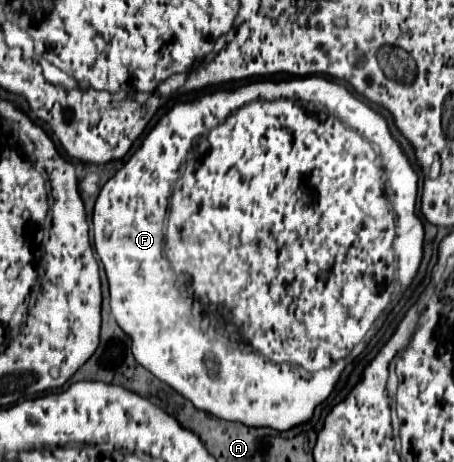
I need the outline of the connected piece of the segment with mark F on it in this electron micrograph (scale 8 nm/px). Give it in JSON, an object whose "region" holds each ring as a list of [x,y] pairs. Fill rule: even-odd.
{"region":[[[314,74],[314,76],[306,76],[306,78],[284,80],[284,82],[260,80],[260,82],[252,82],[252,84],[246,84],[246,86],[238,86],[238,88],[234,88],[234,90],[216,90],[216,92],[200,94],[200,96],[196,96],[196,98],[192,98],[192,100],[178,100],[178,104],[172,106],[170,112],[164,114],[164,116],[160,118],[160,122],[156,122],[156,126],[146,134],[146,138],[142,140],[140,148],[132,154],[132,158],[130,158],[130,160],[128,160],[128,162],[126,162],[126,164],[106,182],[106,184],[104,184],[104,188],[100,190],[98,200],[96,200],[94,218],[92,218],[94,232],[96,232],[94,246],[96,246],[96,252],[98,252],[100,260],[102,260],[102,264],[104,264],[106,278],[108,278],[108,284],[110,284],[110,308],[112,308],[112,316],[116,318],[118,326],[130,336],[130,340],[132,340],[132,354],[134,354],[136,362],[138,362],[142,368],[146,368],[148,372],[152,372],[158,380],[162,380],[162,382],[166,382],[170,388],[174,388],[178,394],[182,394],[184,398],[188,398],[198,410],[204,410],[204,412],[208,412],[208,414],[214,414],[214,416],[218,416],[218,418],[224,418],[224,420],[230,420],[230,422],[240,422],[240,424],[250,426],[250,428],[274,428],[274,430],[278,430],[278,432],[286,432],[286,430],[290,430],[290,428],[294,428],[294,426],[300,426],[300,424],[306,424],[306,422],[312,420],[314,408],[316,408],[320,402],[324,402],[324,400],[332,394],[332,390],[334,390],[338,378],[340,378],[342,371],[347,365],[347,362],[342,358],[346,358],[346,356],[352,352],[354,346],[358,347],[359,352],[365,350],[369,339],[376,334],[384,323],[385,319],[383,319],[382,310],[390,304],[392,294],[393,300],[396,299],[397,301],[400,301],[404,291],[413,281],[412,278],[416,276],[416,272],[418,272],[418,268],[420,268],[420,262],[422,262],[422,256],[424,256],[424,224],[422,224],[420,216],[416,214],[416,196],[418,196],[418,172],[414,170],[412,162],[410,162],[408,156],[404,154],[404,150],[402,150],[402,146],[398,144],[398,140],[394,140],[394,136],[392,136],[392,132],[390,132],[390,126],[388,126],[388,120],[386,120],[378,110],[374,110],[372,106],[368,106],[364,100],[360,100],[356,94],[352,94],[344,84],[338,84],[338,82],[334,82],[334,80],[328,80],[328,78],[322,78],[322,76],[316,76]],[[368,140],[374,140],[374,148],[378,148],[378,152],[382,152],[382,158],[376,154],[376,150],[372,148],[372,144],[370,144]],[[394,212],[398,212],[398,240],[394,240],[394,238],[396,238],[396,214],[394,214]],[[394,248],[396,248],[396,252],[398,252],[398,276],[396,276],[396,278],[394,278],[394,270],[396,270]],[[176,286],[178,286],[178,292],[184,294],[184,302],[188,302],[188,312],[170,312],[170,296],[176,296]]]}

